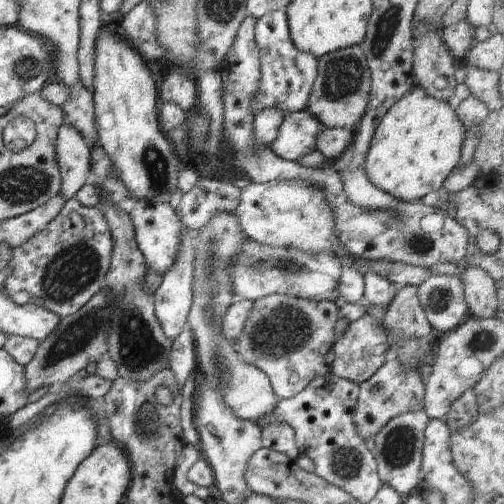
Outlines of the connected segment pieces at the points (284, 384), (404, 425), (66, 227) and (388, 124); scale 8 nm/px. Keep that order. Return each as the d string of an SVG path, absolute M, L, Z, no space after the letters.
M280 293L256 299L245 327L235 339L235 349L246 362L267 374L280 399L290 398L304 390L313 378L331 372L338 305L332 301L308 300Z
M423 410L402 413L391 418L375 436L374 450L371 453L376 459L377 471L382 484L391 486L398 494L405 497L409 496L412 490L416 490L422 481L420 477L421 458L428 422L430 418Z
M75 198L64 203L61 213L28 242L13 250L12 260L6 269L10 269L4 284L9 294L26 290L34 301L45 309L55 312L60 318L66 318L78 312L99 290L107 286L106 273L110 268L114 250L114 241L109 224L98 207L85 207Z
M416 85L398 102L395 102L382 118L370 139L364 168L368 180L380 190L397 198L398 201L420 202L428 192L442 188L449 174L460 164L460 150L464 142L465 126L458 118L455 104L448 104L430 96Z

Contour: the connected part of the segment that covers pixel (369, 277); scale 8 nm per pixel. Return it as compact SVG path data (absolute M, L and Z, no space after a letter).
M360 258L357 263L363 270L362 276L365 282L364 301L374 306L387 308L396 296L399 286L370 271L367 266L368 260Z

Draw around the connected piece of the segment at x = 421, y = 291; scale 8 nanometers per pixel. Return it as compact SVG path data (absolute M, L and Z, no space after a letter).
M430 275L417 286L417 291L427 321L441 335L470 316L464 285L456 275Z

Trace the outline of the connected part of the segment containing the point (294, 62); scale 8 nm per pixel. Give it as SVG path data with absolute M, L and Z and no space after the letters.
M284 9L267 12L261 16L254 29L256 44L260 49L259 90L251 112L255 116L270 106L289 113L304 111L307 108L309 94L317 77L318 59L310 53L299 51L292 42L287 16Z

